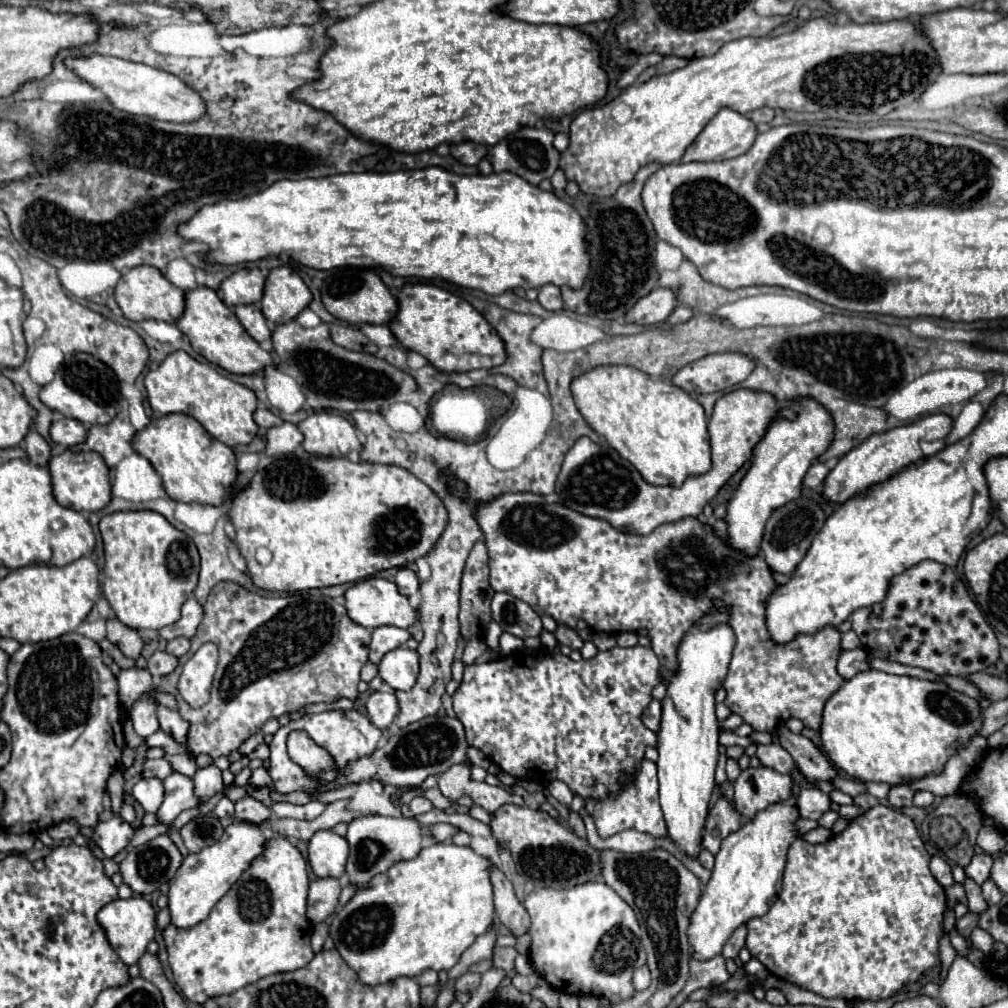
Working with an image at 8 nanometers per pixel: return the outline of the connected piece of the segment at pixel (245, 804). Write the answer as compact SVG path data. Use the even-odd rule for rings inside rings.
M242 798L236 802L236 812L234 812L236 820L248 820L248 822L260 824L270 816L272 816L272 810L254 798Z

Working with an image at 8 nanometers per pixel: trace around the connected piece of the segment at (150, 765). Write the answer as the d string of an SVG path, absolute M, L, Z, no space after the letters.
M144 758L144 766L142 766L142 772L140 772L142 778L160 778L160 780L164 780L170 774L172 774L172 768L164 758L158 758L158 760Z

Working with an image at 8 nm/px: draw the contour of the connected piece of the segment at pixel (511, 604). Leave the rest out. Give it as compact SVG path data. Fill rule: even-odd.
M494 594L492 618L500 628L518 638L530 638L542 634L540 616L522 600L512 594Z

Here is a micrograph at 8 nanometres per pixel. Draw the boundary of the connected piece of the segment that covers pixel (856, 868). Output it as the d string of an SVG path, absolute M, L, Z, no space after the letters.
M886 806L866 810L828 842L808 844L804 838L796 838L788 848L780 898L764 916L746 922L746 948L774 976L822 998L890 998L904 984L916 982L928 968L940 964L938 940L942 936L946 894L928 864L930 854L914 822Z

